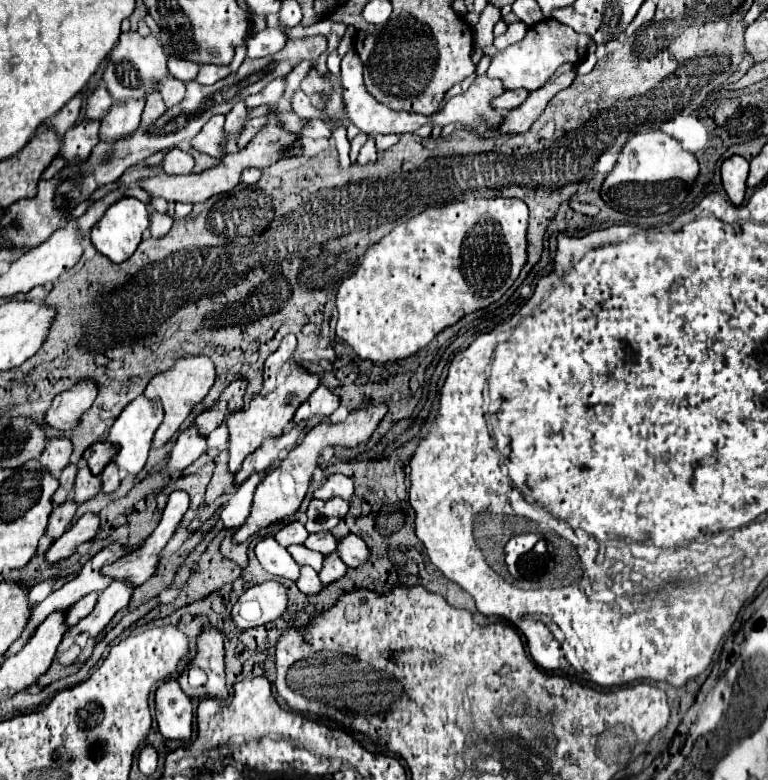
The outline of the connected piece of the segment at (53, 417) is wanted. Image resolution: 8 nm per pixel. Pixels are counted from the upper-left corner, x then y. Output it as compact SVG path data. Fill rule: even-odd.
M93 379L79 381L77 385L59 393L53 399L49 411L45 413L45 425L69 431L71 427L75 427L75 423L79 423L79 417L83 415L83 411L91 407L95 397L97 397L97 383Z

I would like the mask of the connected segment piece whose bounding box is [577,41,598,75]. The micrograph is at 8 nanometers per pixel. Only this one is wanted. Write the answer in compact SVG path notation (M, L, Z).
M590 41L589 43L589 47L587 49L587 55L585 57L585 59L583 59L583 63L581 63L581 65L579 65L579 67L577 67L577 73L578 75L581 74L587 74L590 71L592 71L592 69L595 67L598 59L596 57L596 44L594 43L594 41Z

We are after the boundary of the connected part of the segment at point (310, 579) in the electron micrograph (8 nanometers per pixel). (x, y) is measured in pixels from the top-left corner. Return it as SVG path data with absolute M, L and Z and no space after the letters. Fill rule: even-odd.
M301 567L301 575L295 583L297 583L299 591L303 591L303 593L319 593L323 587L317 577L317 571L313 567Z

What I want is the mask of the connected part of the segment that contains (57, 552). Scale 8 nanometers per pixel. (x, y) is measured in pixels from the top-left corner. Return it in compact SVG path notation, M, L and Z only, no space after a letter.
M85 513L83 517L77 519L75 525L71 525L47 551L47 559L49 561L59 561L65 559L69 555L75 553L75 549L85 543L85 541L93 541L99 533L99 525L101 519L97 513Z

